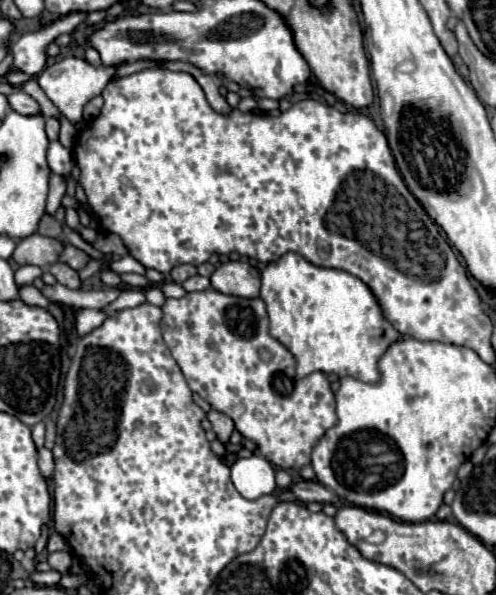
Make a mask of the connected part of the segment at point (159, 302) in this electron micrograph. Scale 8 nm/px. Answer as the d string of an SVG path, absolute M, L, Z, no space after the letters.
M152 285L146 289L145 296L147 302L159 307L163 306L166 300L163 292L161 291L161 288L155 285Z

